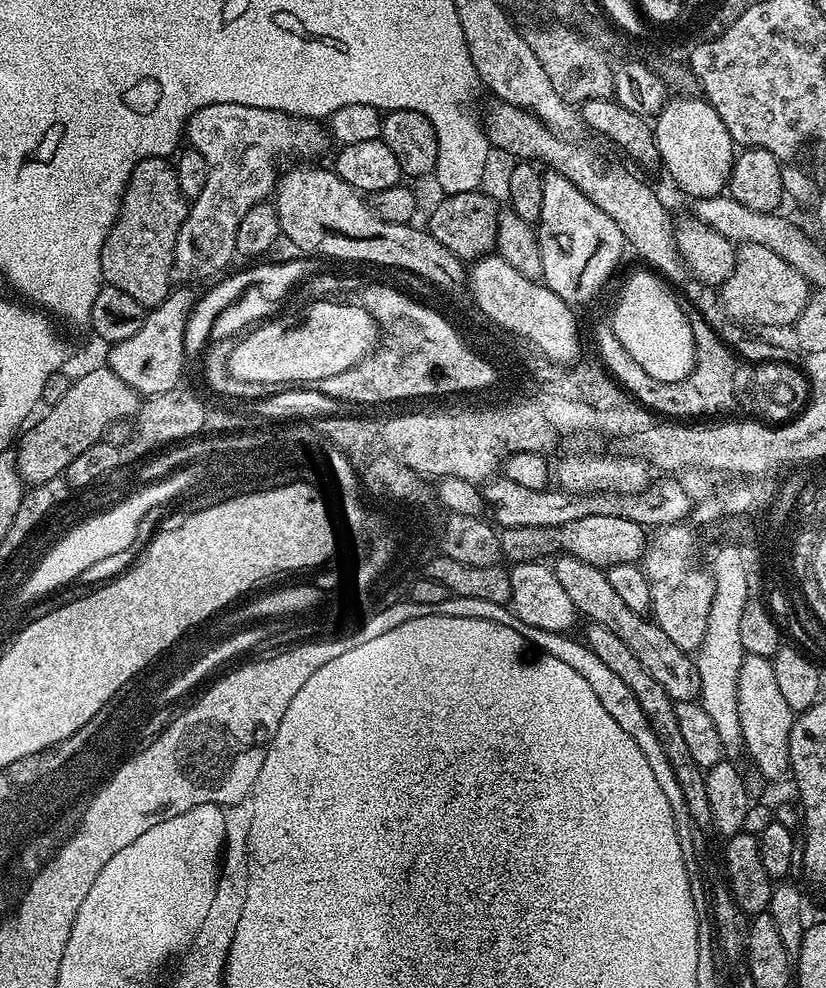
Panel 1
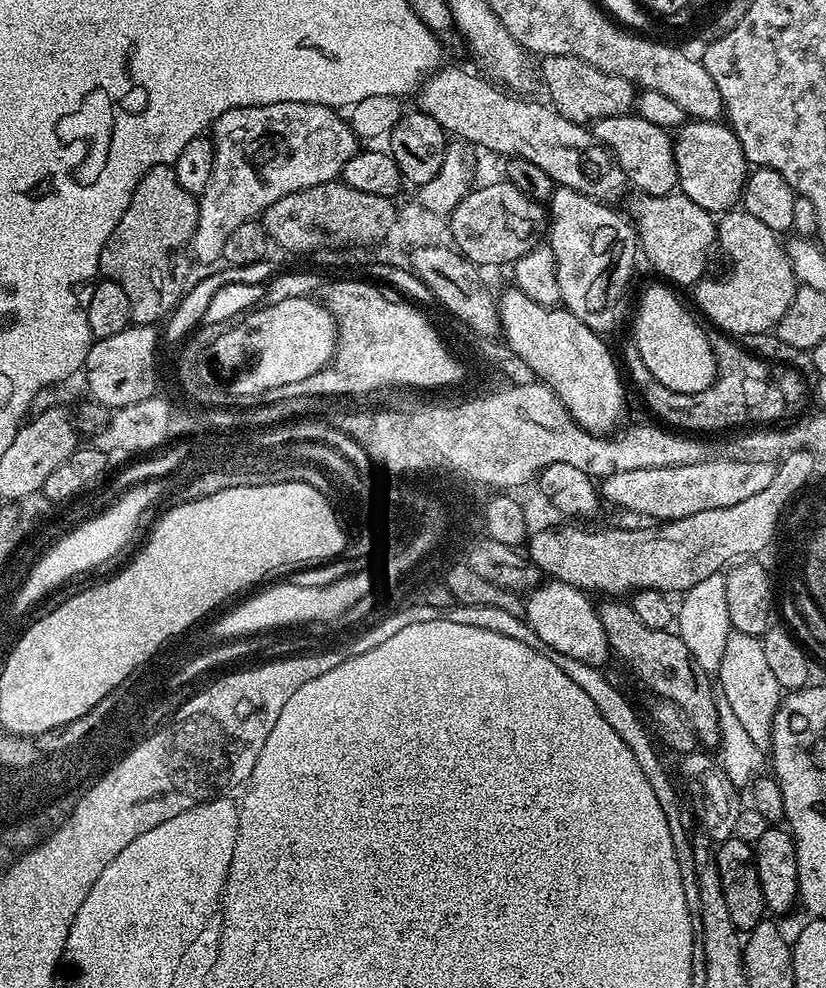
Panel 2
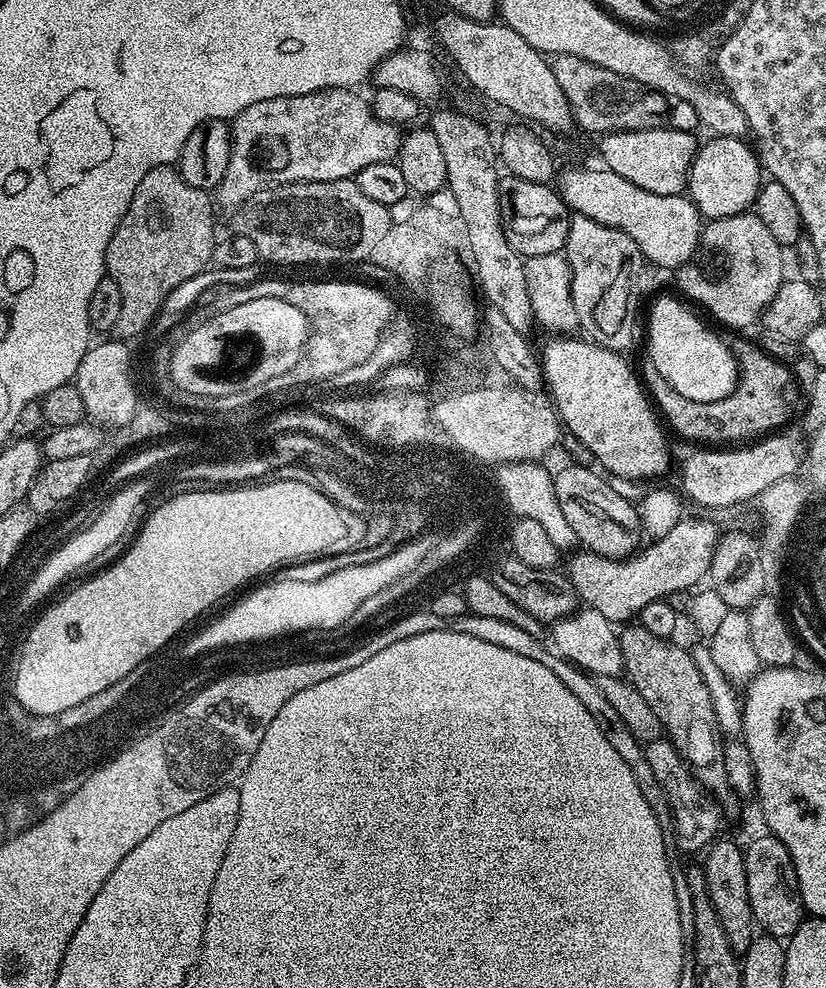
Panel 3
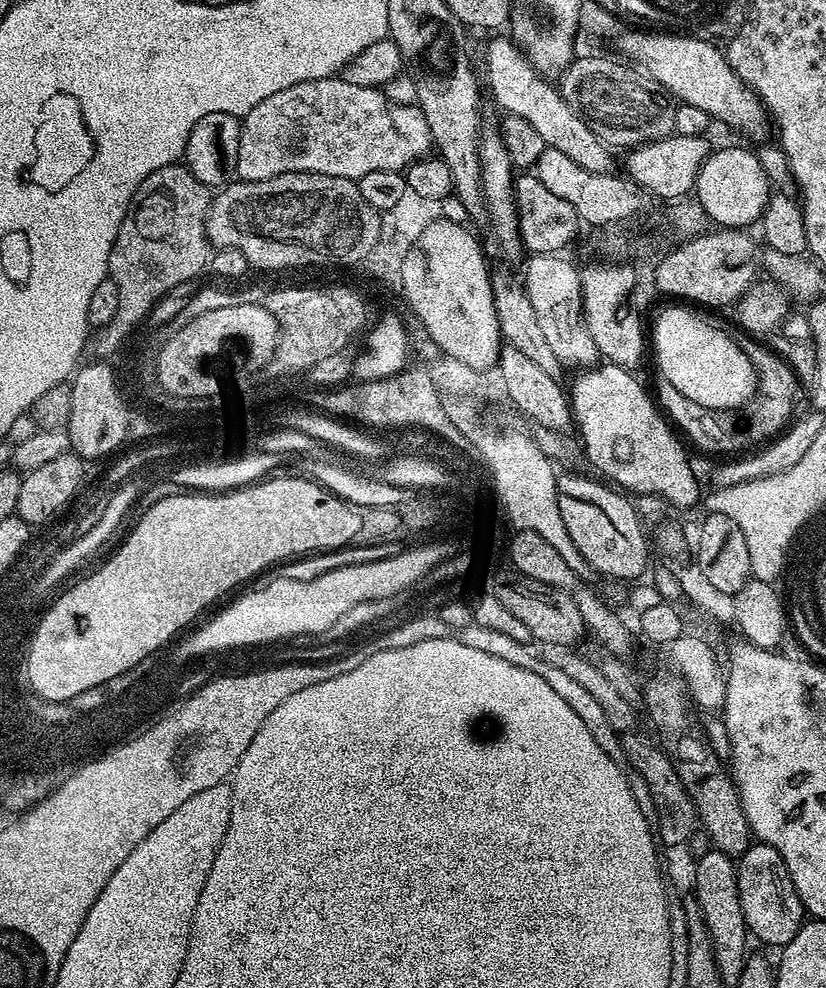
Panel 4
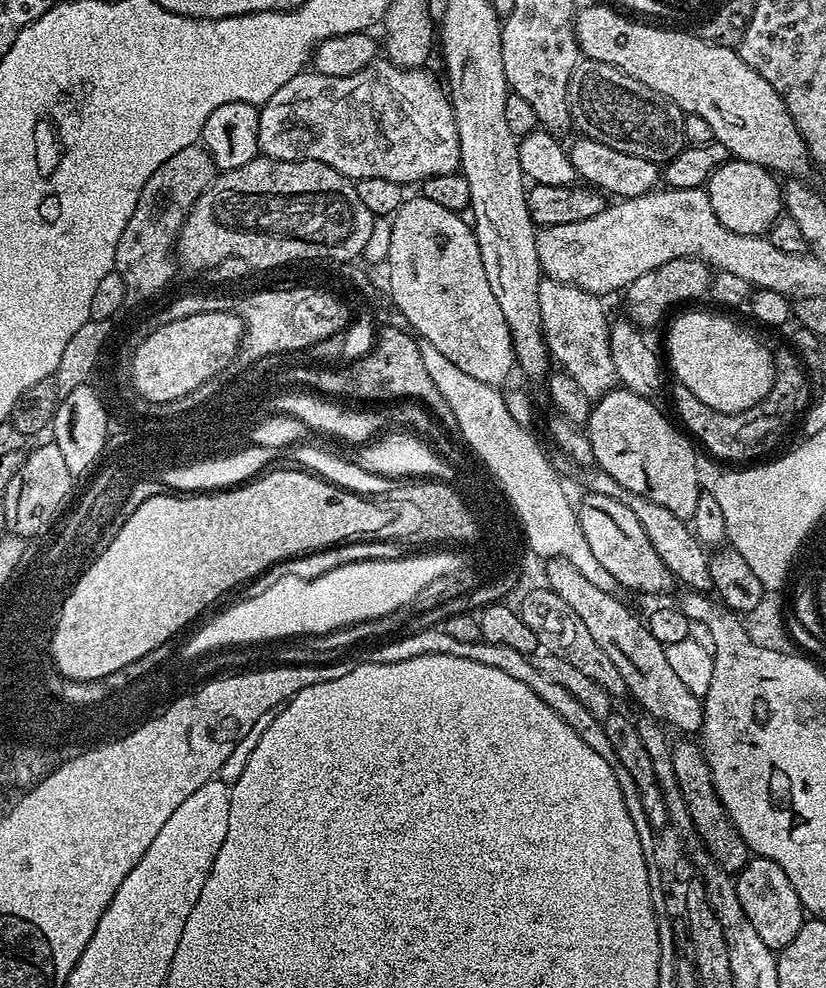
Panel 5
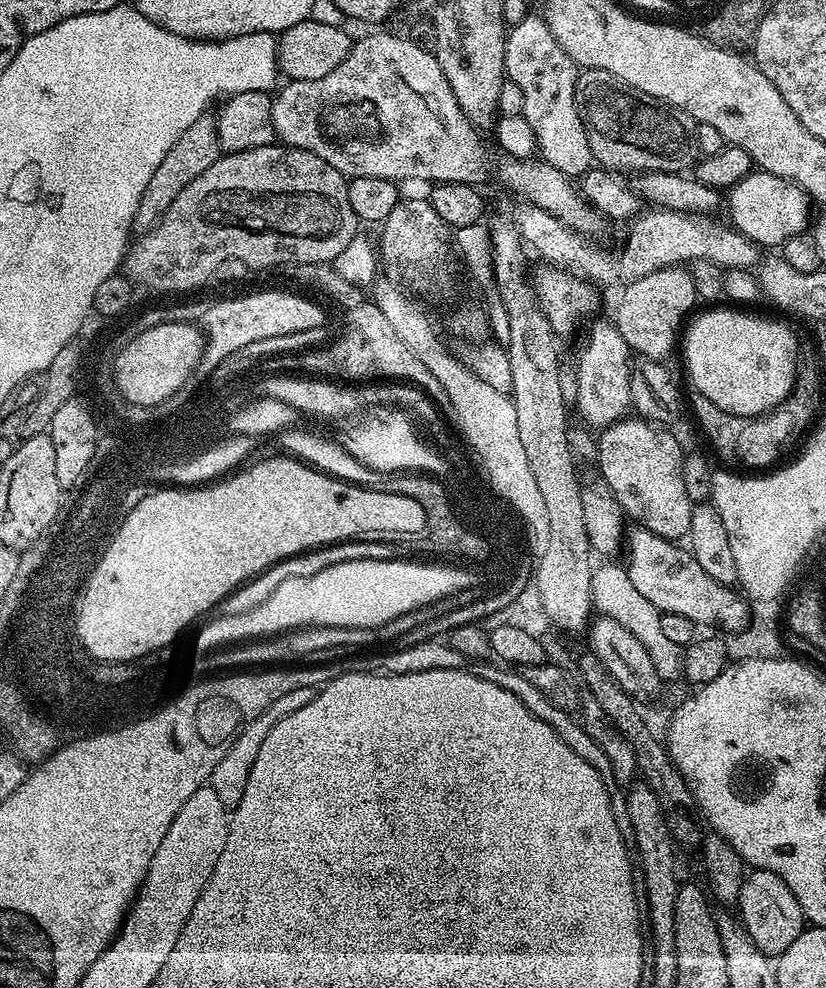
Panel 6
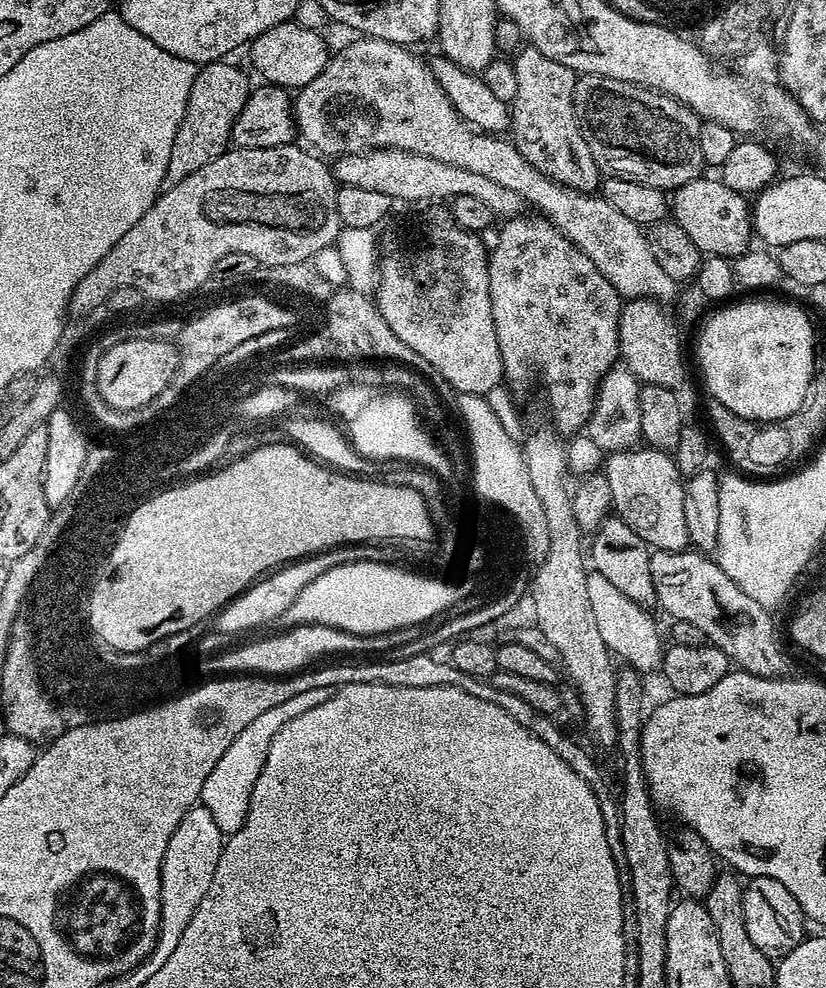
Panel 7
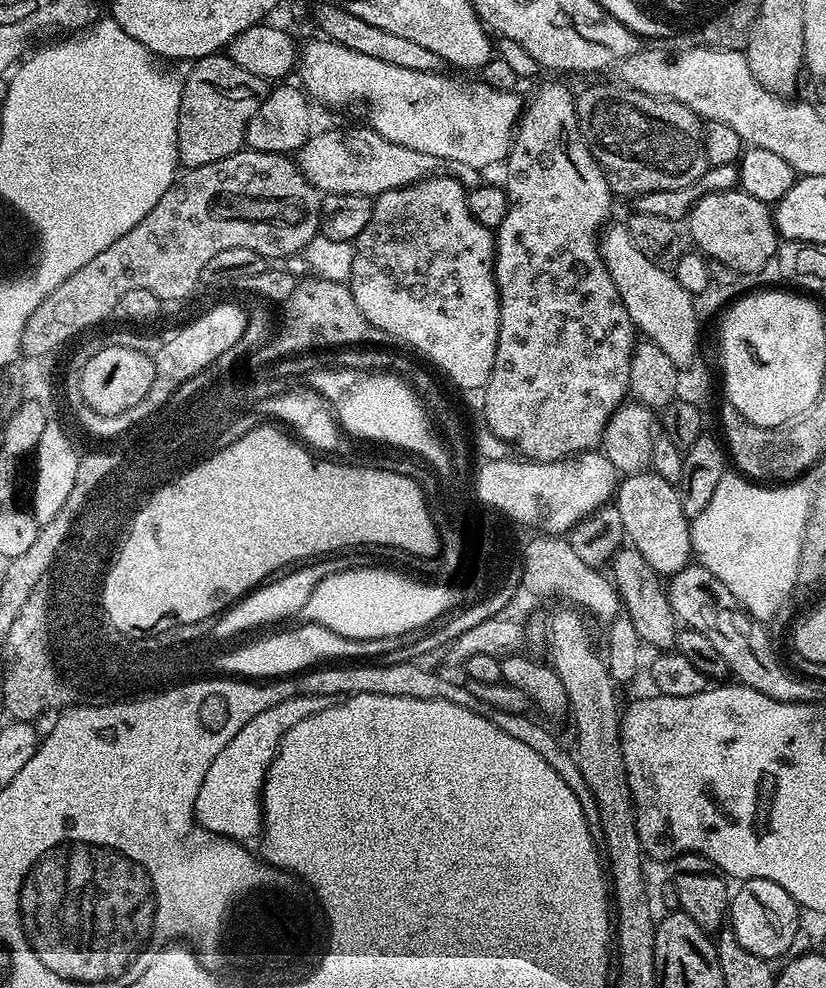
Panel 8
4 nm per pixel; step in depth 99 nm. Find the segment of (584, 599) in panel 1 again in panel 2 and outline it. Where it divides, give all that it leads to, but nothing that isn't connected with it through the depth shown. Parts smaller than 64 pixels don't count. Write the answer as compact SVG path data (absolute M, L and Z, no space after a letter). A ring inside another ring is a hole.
M604 598L598 611L611 651L620 655L632 667L632 672L661 700L669 700L680 708L680 713L692 725L697 741L705 749L716 750L720 746L719 710L713 677L694 660L682 638L672 630L650 630L634 614L631 603L620 598Z

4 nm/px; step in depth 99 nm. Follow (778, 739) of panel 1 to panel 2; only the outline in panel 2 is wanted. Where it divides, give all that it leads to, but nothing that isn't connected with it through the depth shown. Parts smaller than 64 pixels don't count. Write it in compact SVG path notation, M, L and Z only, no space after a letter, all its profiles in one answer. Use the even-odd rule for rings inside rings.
M731 631L716 680L721 697L729 703L747 735L757 747L767 749L771 745L773 718L782 699L782 689L767 664L763 641L756 636Z

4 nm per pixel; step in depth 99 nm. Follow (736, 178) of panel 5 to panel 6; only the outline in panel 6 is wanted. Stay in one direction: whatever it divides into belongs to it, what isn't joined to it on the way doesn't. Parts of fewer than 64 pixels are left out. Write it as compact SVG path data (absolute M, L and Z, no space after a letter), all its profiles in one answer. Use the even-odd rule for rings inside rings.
M753 170L733 184L726 192L726 208L731 227L757 246L783 245L792 236L799 236L809 227L810 197L797 184L778 178L769 172Z

